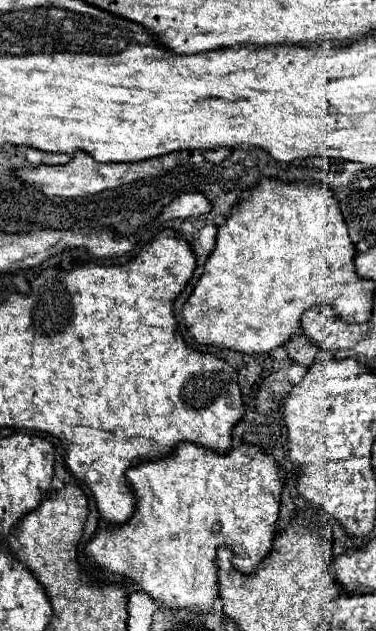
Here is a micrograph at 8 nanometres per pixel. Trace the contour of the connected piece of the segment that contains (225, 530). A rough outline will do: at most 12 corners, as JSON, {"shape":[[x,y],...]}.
{"shape":[[177,445],[127,471],[137,509],[85,559],[209,613],[215,551],[255,571],[283,489],[259,447]]}

